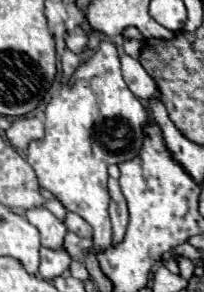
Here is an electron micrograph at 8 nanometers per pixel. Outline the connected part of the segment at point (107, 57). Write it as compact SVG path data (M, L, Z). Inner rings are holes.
M102 43L100 49L86 59L76 73L70 77L68 85L62 87L60 95L54 97L46 107L46 137L32 141L28 147L28 163L36 171L38 183L42 189L50 191L68 211L78 213L94 229L92 251L102 253L112 243L112 225L108 217L108 165L130 161L140 153L140 145L146 137L144 127L148 123L148 113L142 107L140 99L132 95L120 73L120 59L112 43Z

